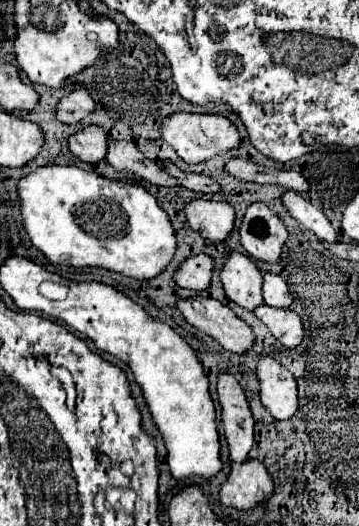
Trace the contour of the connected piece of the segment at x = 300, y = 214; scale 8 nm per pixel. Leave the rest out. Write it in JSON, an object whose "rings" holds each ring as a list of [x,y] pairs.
{"rings":[[[285,192],[281,194],[281,202],[287,208],[287,212],[307,230],[311,230],[315,236],[323,238],[327,232],[327,242],[337,242],[337,232],[333,230],[329,218],[323,214],[323,210],[315,208],[307,198],[303,198],[299,192]]]}

